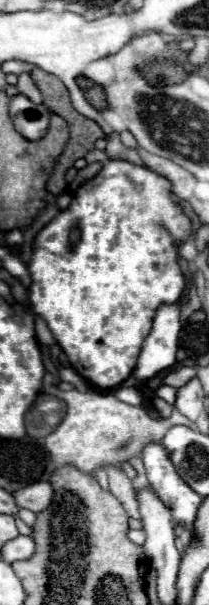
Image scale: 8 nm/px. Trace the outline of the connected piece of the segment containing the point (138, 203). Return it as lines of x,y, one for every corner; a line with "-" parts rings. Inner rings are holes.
117,159
107,161
91,181
87,181
83,187
79,187
71,205
65,211
61,211
47,227
43,227
39,231
39,235
35,239
35,253
33,253
31,265
29,265
31,279
33,279
31,289
29,289
31,307
33,307
35,313
39,313
47,321
55,341
61,345
61,349
69,357
73,369
83,379
87,379
91,385
95,385
97,389
113,389
113,387
121,385
133,373
133,369
137,365
137,355
139,355
141,343
143,343
145,335
149,335
149,327
153,325
153,315
155,315
157,307
161,303
177,303
179,301
179,297
185,289
185,281
183,281
181,269
177,265
177,245
181,241
185,241
189,237
189,233
191,233
191,221
181,211
181,207
175,203
171,183
155,171
149,171
145,167
139,167
139,165
133,165
133,163
127,163
127,161
117,161

